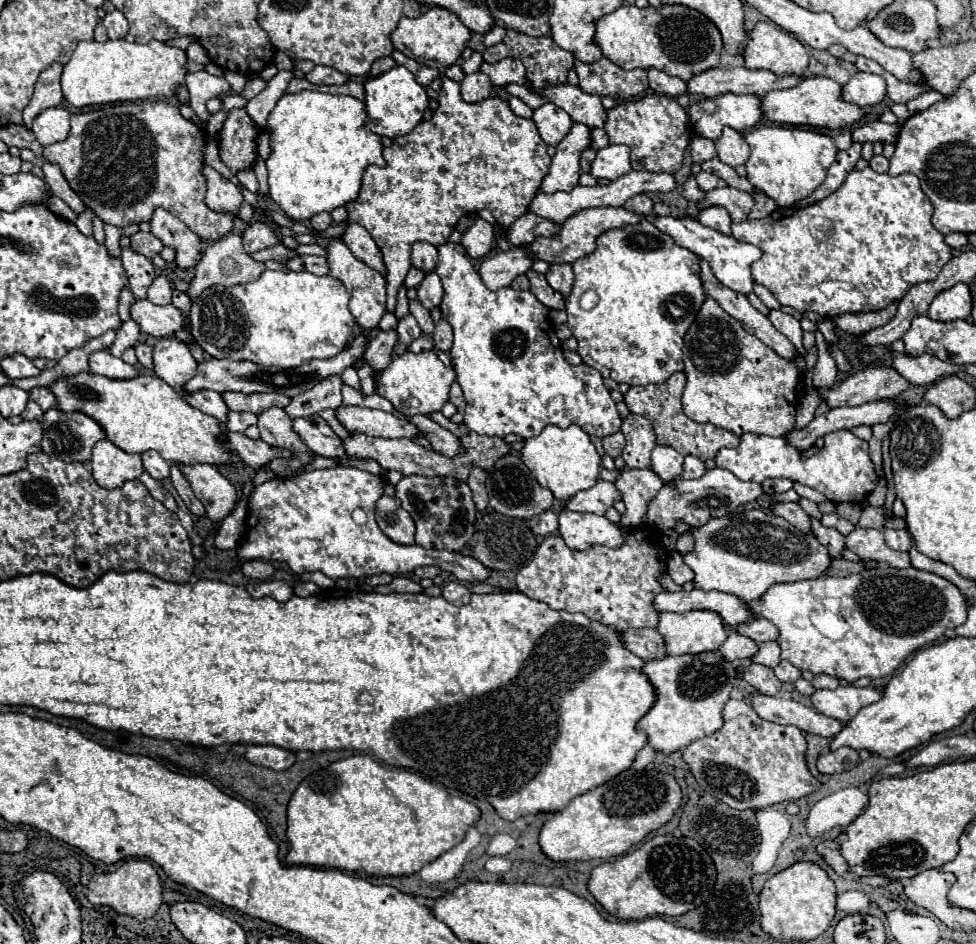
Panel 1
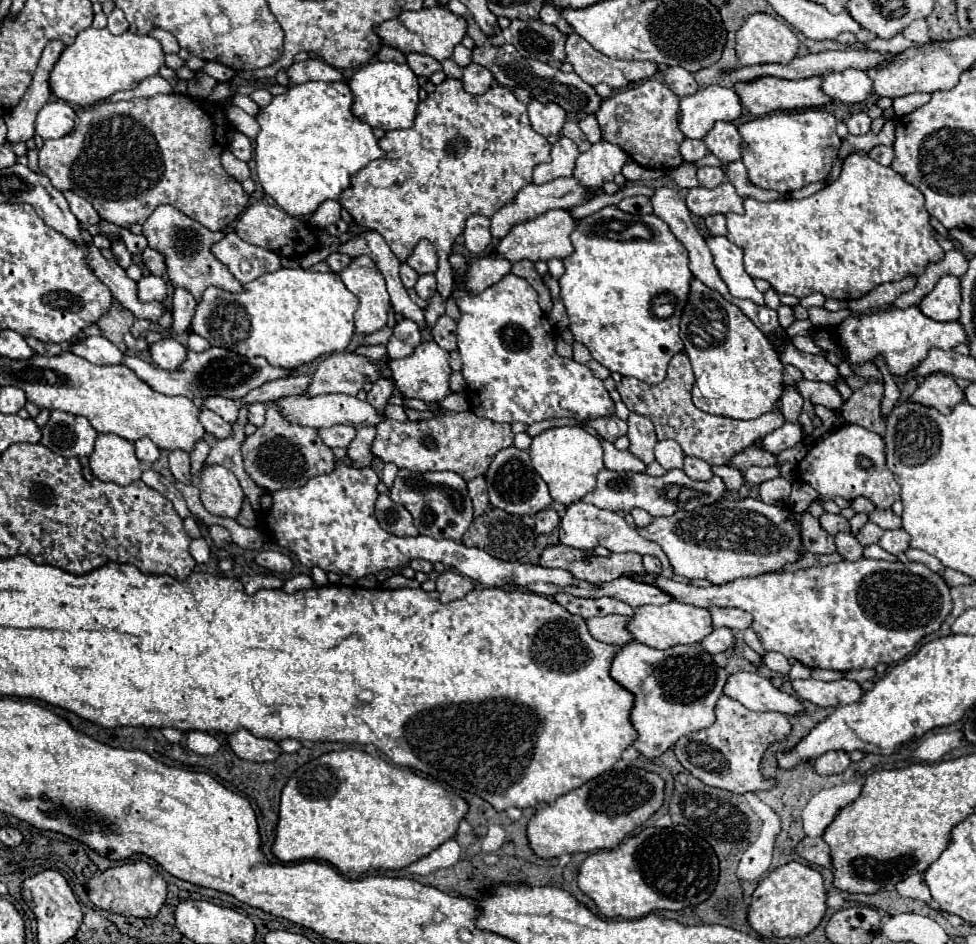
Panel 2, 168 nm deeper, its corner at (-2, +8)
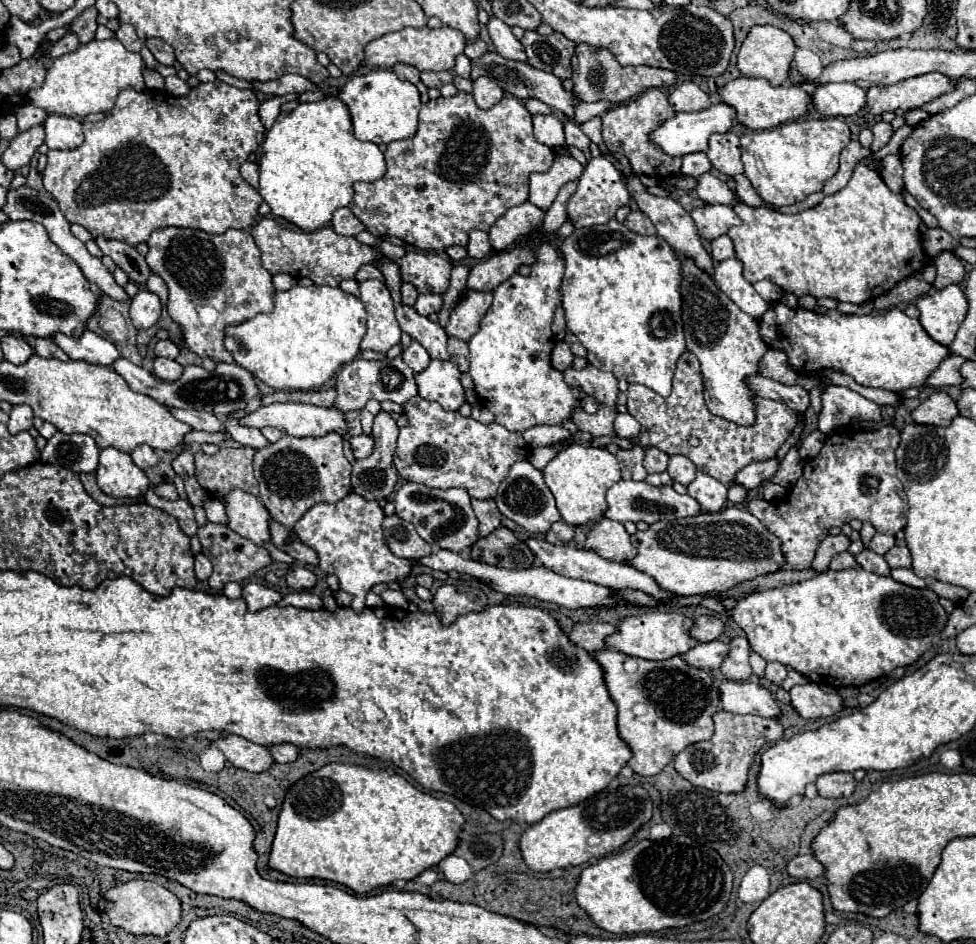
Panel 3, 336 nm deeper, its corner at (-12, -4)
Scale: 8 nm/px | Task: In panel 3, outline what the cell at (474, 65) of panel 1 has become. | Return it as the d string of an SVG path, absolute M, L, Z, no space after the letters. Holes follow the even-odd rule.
M460 54L456 58L456 66L454 66L454 72L466 80L470 80L470 72L472 72L472 60L466 56L466 54Z

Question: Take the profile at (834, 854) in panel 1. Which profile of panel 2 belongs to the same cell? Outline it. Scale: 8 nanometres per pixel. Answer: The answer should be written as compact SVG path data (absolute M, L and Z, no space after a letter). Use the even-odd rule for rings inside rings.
M816 836L816 838L804 838L794 848L794 852L798 856L802 856L804 860L808 860L810 864L818 864L818 866L830 868L830 848L826 846L826 842L820 836Z

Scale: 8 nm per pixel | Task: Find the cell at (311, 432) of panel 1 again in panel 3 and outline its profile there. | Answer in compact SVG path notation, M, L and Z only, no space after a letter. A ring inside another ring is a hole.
M360 434L360 436L350 436L350 446L356 458L366 458L372 452L374 440L368 434Z

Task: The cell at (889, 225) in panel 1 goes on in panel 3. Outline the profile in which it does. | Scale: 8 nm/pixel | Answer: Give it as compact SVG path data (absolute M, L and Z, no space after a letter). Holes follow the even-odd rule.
M864 164L854 168L852 180L840 192L826 196L818 206L800 214L780 214L768 208L750 208L744 202L734 202L734 212L742 218L740 226L728 230L734 242L736 258L744 264L744 278L748 282L772 280L784 292L814 298L832 298L838 302L866 304L890 292L900 280L918 274L928 264L922 248L922 218L918 210L910 208L902 192L892 192L876 170Z

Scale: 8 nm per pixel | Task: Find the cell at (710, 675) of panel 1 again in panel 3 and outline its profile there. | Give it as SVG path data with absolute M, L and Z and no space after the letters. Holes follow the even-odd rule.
M602 650L594 656L602 670L610 698L618 706L618 730L634 752L628 766L642 776L658 774L686 746L712 738L714 714L720 706L720 690L710 670L688 666L680 656L654 662L616 650Z

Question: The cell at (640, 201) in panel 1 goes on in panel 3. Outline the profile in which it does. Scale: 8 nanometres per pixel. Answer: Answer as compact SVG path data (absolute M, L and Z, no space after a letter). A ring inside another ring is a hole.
M640 210L630 212L630 214L626 216L624 224L626 224L628 230L632 230L632 232L636 232L636 234L646 234L646 236L656 234L656 228L652 226L652 220L650 220L644 212L640 212Z

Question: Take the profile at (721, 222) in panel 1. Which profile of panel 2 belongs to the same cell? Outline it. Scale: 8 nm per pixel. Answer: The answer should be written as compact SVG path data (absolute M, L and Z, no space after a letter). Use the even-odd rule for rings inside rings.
M714 214L706 218L706 228L712 236L726 236L726 218L722 214Z

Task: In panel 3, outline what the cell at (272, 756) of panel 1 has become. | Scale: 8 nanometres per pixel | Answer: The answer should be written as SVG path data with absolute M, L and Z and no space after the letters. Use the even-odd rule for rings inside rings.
M226 736L214 742L216 748L236 766L248 772L264 772L274 766L272 754L268 754L266 746L254 744L240 736Z

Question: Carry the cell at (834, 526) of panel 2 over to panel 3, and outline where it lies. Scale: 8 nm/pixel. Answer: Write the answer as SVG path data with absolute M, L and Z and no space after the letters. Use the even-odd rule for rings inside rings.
M836 534L836 536L826 536L820 546L818 546L818 552L816 552L816 558L812 562L812 568L818 570L818 572L824 572L828 570L828 564L832 560L834 554L840 554L844 550L848 550L850 546L850 538L846 534Z

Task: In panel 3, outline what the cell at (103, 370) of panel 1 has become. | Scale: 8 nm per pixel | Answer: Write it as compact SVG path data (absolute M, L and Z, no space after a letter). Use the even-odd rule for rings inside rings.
M84 330L84 334L80 338L56 334L54 342L72 360L84 360L84 362L94 364L94 366L112 366L112 362L116 362L116 358L120 358L118 348L110 340L98 336L90 330Z

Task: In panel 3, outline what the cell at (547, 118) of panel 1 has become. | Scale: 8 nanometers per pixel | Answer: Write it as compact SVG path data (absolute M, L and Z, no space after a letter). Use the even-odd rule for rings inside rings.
M536 114L534 116L534 136L538 142L550 148L564 146L564 124L554 114Z

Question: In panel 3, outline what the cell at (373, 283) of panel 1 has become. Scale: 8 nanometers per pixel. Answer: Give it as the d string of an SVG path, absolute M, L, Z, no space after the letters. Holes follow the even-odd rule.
M380 280L360 282L360 300L368 310L368 330L360 348L388 352L400 342L400 326L396 322L392 296L386 284Z

